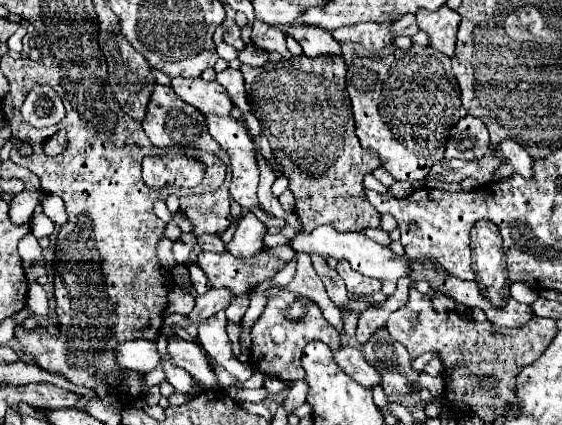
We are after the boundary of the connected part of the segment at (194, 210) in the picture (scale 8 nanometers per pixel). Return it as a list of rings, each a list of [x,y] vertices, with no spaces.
[[[229,177],[215,193],[181,197],[181,213],[193,224],[196,236],[225,231],[233,219],[229,205]]]

